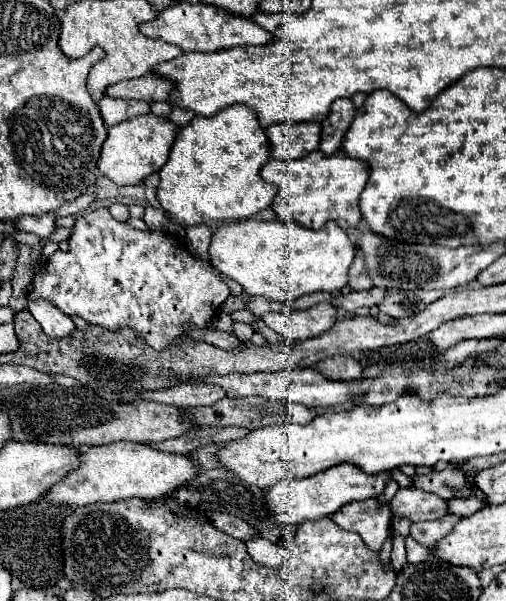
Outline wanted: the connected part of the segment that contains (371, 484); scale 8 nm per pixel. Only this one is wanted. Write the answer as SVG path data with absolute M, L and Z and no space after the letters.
M342 463L332 469L326 469L324 473L316 473L306 479L296 479L288 477L284 481L278 481L272 489L266 493L268 509L272 509L276 521L284 525L298 525L304 519L320 519L320 517L330 517L336 513L342 505L352 503L352 501L366 501L378 497L388 483L390 475L370 475L362 469L358 469L352 463Z

